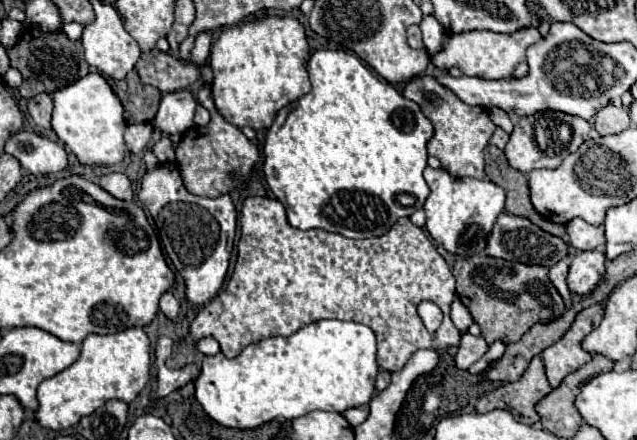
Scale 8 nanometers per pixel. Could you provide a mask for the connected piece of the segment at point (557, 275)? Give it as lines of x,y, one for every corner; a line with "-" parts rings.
561,260
549,268
549,278
555,284
555,288
559,290
561,298
565,300
565,306
569,308
571,306
571,290
567,288
567,272
569,272
569,264
565,260

